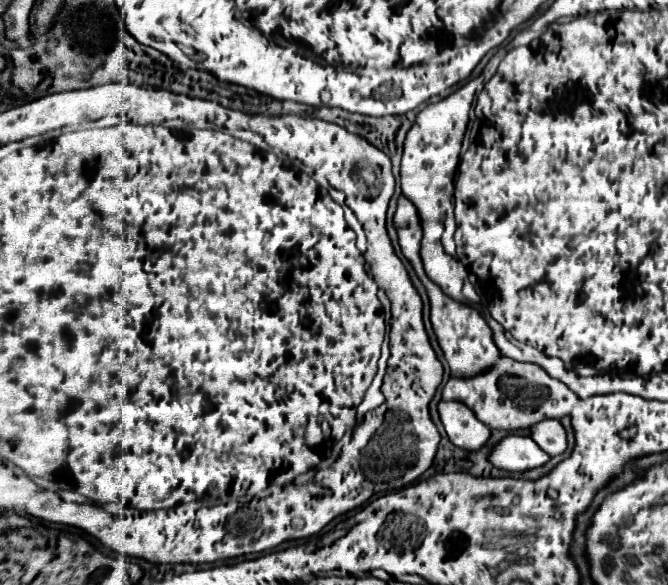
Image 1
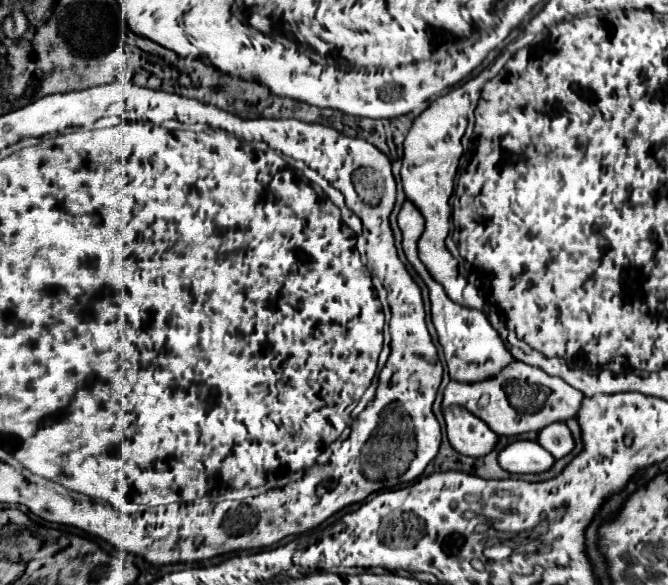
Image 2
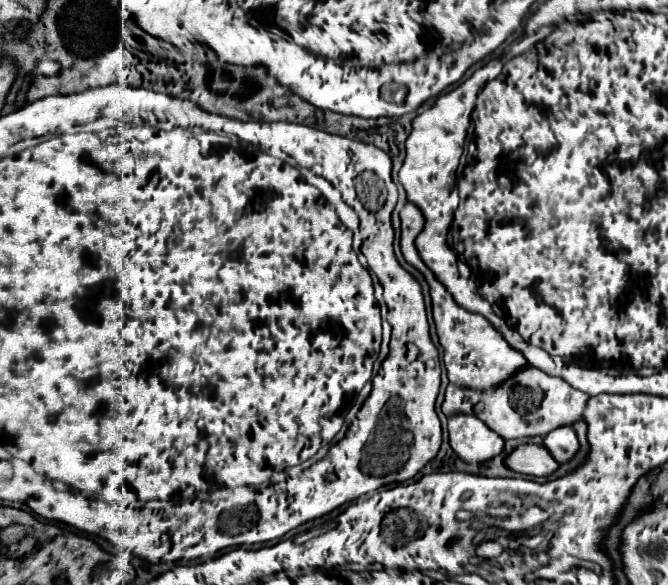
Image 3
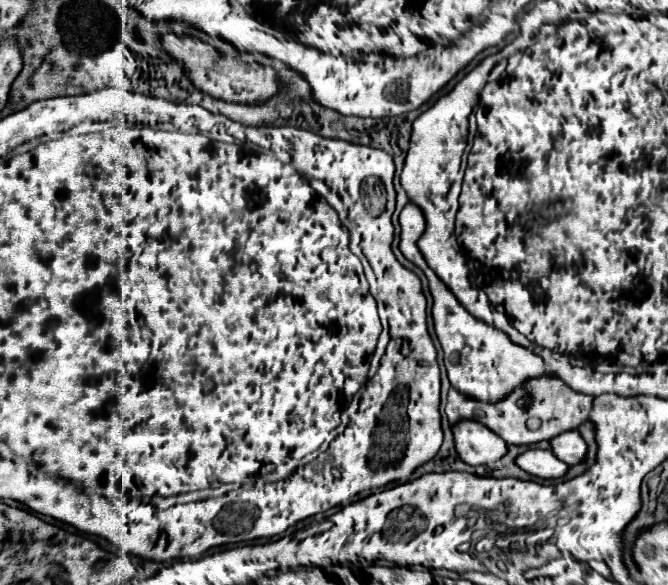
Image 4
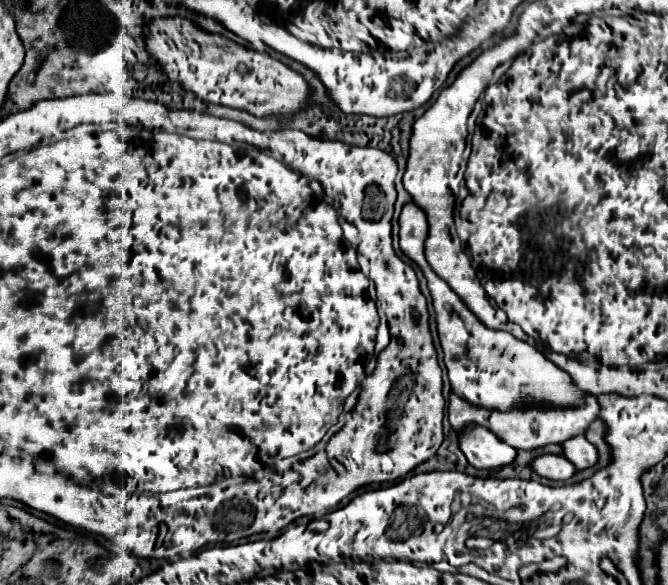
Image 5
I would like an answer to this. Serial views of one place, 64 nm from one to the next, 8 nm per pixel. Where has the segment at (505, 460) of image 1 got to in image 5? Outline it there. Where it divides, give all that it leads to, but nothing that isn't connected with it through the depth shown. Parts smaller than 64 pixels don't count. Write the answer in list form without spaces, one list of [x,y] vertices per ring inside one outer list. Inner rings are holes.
[[[544,454],[532,462],[532,468],[538,476],[548,478],[548,480],[568,480],[574,476],[576,468],[570,460],[564,456],[554,456],[554,454]]]

